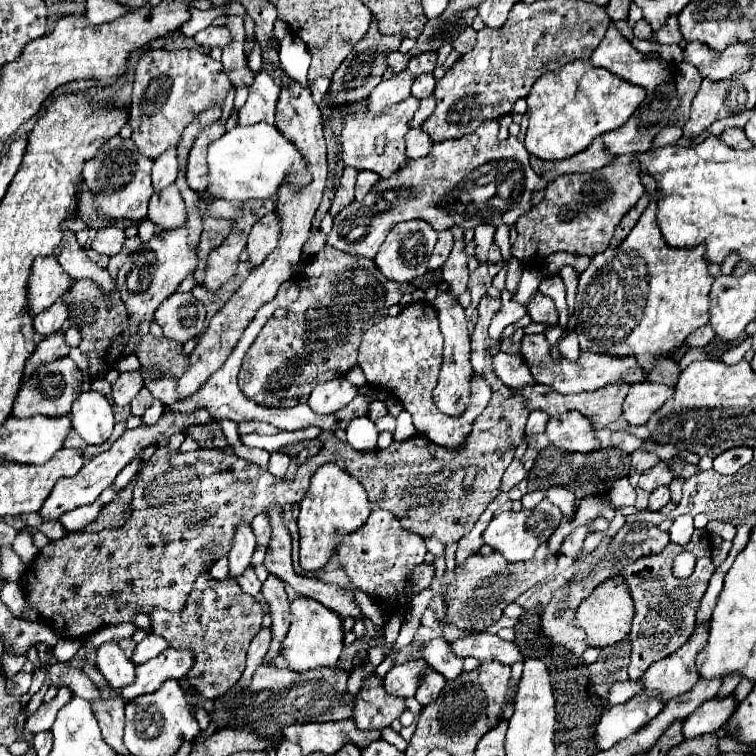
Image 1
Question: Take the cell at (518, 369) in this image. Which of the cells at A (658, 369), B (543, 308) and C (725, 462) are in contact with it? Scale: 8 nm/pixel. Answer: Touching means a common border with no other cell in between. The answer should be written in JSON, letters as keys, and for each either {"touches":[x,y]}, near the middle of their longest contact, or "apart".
{"A":"apart","B":"apart","C":"apart"}

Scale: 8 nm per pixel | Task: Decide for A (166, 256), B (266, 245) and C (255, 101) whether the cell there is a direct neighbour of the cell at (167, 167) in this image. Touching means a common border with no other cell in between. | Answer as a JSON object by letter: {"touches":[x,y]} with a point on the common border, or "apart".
{"A":"apart","B":"apart","C":"apart"}

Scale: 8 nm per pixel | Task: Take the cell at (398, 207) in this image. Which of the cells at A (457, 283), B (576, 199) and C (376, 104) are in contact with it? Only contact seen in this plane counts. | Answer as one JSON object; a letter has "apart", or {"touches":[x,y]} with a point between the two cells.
{"A":{"touches":[458,226]},"B":{"touches":[521,214]},"C":"apart"}

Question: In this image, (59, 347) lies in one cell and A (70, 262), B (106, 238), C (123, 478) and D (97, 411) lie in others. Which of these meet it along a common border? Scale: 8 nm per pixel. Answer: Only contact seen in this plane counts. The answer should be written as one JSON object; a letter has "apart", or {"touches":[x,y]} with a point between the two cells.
{"A":"apart","B":"apart","C":"apart","D":"apart"}

